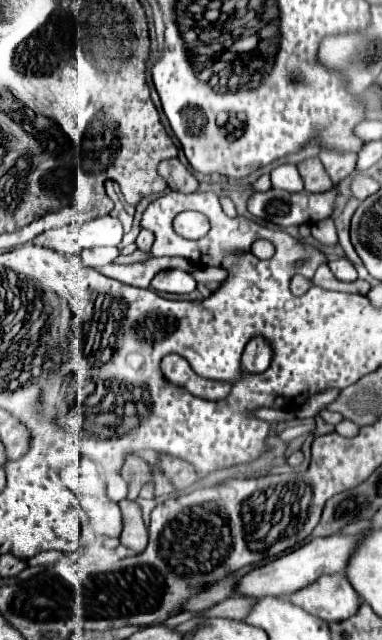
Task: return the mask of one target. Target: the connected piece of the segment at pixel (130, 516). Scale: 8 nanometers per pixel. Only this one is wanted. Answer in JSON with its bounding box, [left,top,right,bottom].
[119,499,147,553]

